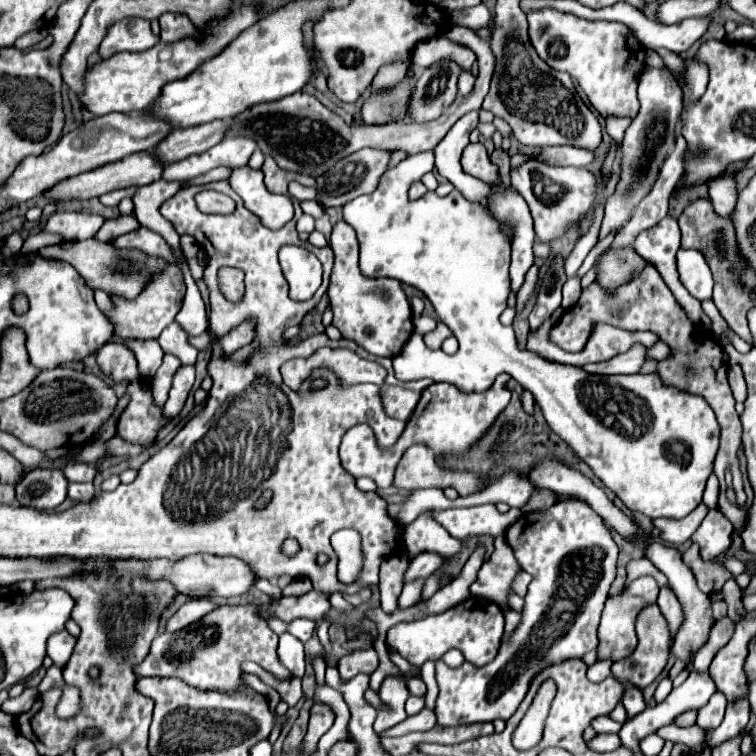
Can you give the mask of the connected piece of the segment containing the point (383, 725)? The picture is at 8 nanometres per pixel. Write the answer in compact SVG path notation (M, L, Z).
M388 676L382 682L382 686L378 692L380 702L386 704L390 710L376 710L376 720L374 720L374 730L380 734L382 730L388 730L392 726L396 726L398 722L406 720L408 714L404 710L404 702L408 698L408 688L404 684L402 678L394 678Z

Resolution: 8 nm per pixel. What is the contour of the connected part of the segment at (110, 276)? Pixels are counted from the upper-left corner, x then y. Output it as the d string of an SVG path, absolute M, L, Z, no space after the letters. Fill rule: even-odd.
M96 238L82 240L82 242L78 242L78 240L60 242L56 246L40 248L38 254L46 256L46 258L58 258L58 260L72 264L86 278L90 288L100 288L108 294L120 294L128 300L136 298L142 292L150 274L154 274L154 272L158 272L160 268L166 266L164 260L148 258L146 254L142 254L138 250L116 250L112 244L102 244Z

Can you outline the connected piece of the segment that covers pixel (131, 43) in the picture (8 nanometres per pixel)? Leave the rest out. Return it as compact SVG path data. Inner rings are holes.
M126 18L116 22L106 38L102 40L98 52L102 58L110 58L116 52L142 52L152 48L158 38L152 34L150 22L142 18Z

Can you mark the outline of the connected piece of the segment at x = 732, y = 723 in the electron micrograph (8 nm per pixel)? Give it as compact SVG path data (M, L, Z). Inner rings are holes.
M748 698L734 700L734 704L728 704L722 726L718 726L716 730L706 732L706 736L704 736L706 744L710 744L714 748L714 744L720 744L722 740L730 740L730 738L738 736L748 724L748 714L750 714Z

